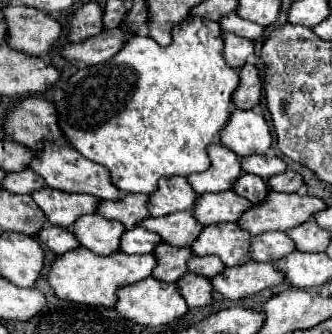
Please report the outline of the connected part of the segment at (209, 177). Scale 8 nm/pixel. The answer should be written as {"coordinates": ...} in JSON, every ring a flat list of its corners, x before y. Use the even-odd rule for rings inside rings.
{"coordinates":[[212,143,210,145,210,171,194,173,186,179,190,179,190,185,198,193,216,193,216,191,230,189,238,175,240,175,238,155,220,143]]}

